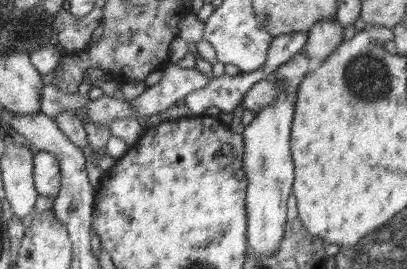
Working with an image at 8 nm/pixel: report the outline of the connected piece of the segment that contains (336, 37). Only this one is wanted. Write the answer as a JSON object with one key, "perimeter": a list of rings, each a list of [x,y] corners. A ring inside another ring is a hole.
{"perimeter":[[[321,19],[306,33],[307,42],[303,47],[305,57],[326,62],[335,53],[335,49],[344,41],[343,28],[336,19]]]}

